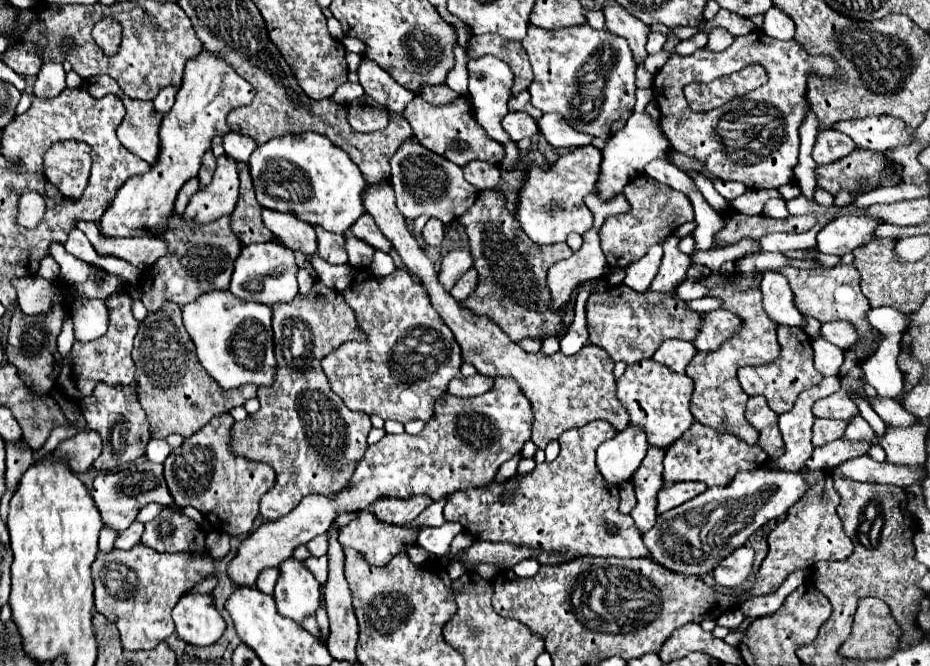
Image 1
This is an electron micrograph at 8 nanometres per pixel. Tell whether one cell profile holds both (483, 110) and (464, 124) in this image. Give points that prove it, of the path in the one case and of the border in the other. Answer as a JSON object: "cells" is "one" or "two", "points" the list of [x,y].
{"cells":"two","points":[[470,101],[476,122],[480,124],[490,138],[504,145],[505,158],[501,167]]}

